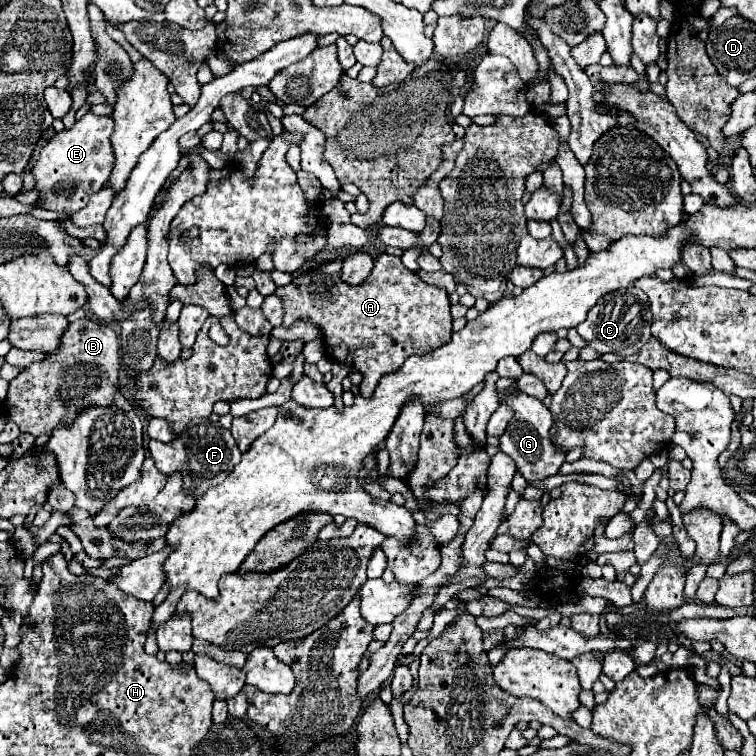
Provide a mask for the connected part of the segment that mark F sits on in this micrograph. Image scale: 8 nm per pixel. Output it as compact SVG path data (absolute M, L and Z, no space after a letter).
M191 421L181 437L173 439L171 443L161 443L161 441L149 441L149 451L151 457L157 465L159 471L163 473L181 473L183 475L183 489L185 493L193 497L201 497L207 489L213 485L219 485L227 473L233 471L233 467L241 461L241 451L237 449L237 443L231 435L231 431L223 429L219 421Z

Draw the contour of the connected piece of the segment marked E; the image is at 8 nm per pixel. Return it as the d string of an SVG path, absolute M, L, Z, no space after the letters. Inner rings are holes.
M83 83L73 89L73 104L70 112L62 118L65 129L55 137L49 139L49 143L41 149L39 159L35 167L31 169L37 179L37 191L41 193L39 203L43 209L49 211L67 211L77 213L83 209L93 193L97 193L105 181L109 179L109 173L113 169L115 153L111 147L111 133L113 133L113 119L111 117L97 117L91 111L85 113L76 123L75 113L85 105L85 99L89 95L89 85ZM75 124L75 127L73 127Z

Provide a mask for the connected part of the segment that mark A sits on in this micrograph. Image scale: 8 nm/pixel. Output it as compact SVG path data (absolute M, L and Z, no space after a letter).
M379 255L367 281L351 287L341 281L341 261L331 261L301 273L293 283L277 287L275 295L283 299L283 325L307 319L317 323L325 341L327 357L355 367L363 373L359 393L369 397L387 369L399 369L413 353L423 355L445 345L451 337L449 295L445 289L423 283L413 271L401 265L395 255Z

